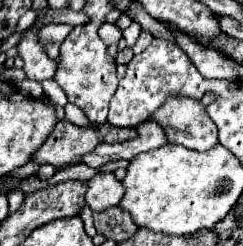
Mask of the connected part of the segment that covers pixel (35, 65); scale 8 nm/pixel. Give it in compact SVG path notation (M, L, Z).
M38 28L26 32L26 36L20 40L18 44L18 54L20 58L24 60L24 72L26 72L26 78L30 80L48 80L54 76L56 72L56 66L58 66L58 60L50 60L46 56L46 52L40 48L38 44Z

